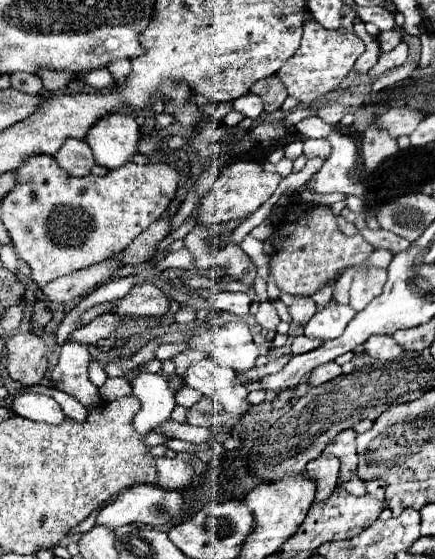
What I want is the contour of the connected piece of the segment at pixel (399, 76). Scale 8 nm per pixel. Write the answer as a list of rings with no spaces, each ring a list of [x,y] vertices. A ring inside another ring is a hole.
[[[411,55],[411,57],[409,57],[401,67],[393,67],[393,69],[385,71],[385,73],[383,73],[375,83],[373,83],[373,91],[387,89],[387,87],[391,87],[391,85],[395,85],[395,83],[407,79],[407,77],[417,69],[417,61],[419,61],[419,57]]]

